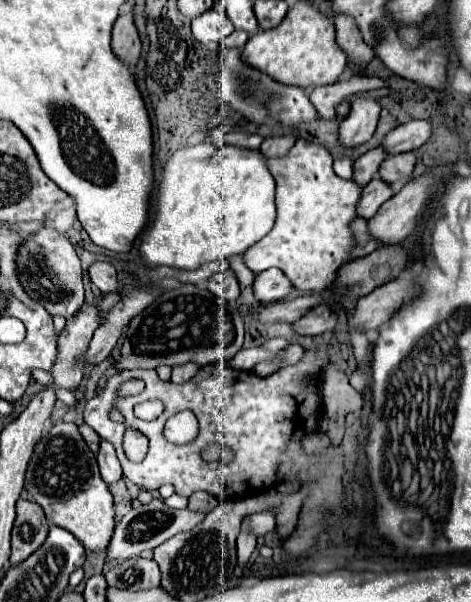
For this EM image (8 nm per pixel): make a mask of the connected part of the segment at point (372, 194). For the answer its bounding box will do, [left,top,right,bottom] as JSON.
[356,177,392,219]

